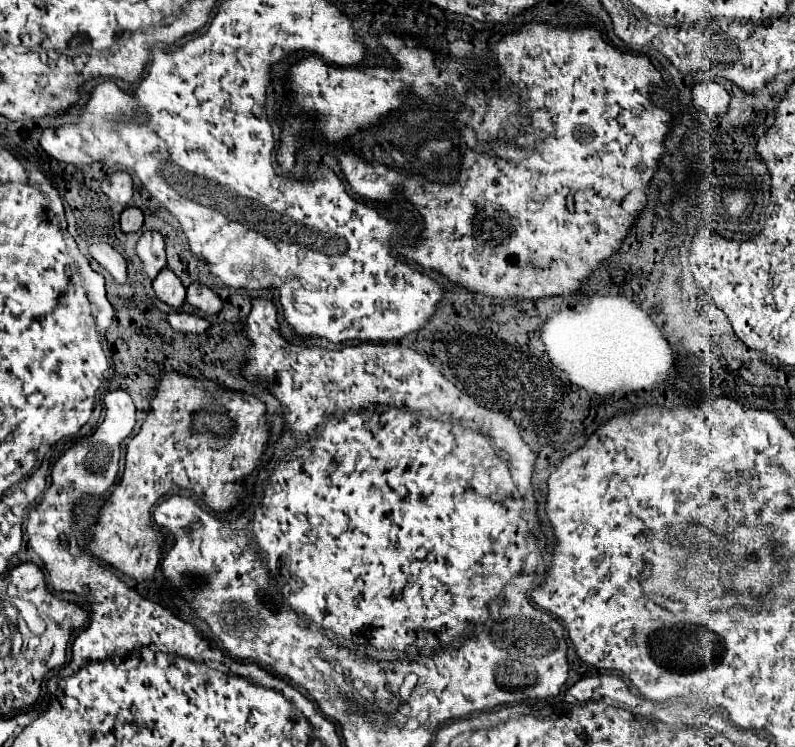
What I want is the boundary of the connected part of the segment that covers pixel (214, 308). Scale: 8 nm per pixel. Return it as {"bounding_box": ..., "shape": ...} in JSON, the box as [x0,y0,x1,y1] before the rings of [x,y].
{"bounding_box":[186,283,222,315],"shape":[[[192,283],[188,287],[186,301],[208,315],[216,315],[222,309],[222,299],[210,287],[206,287],[202,283]]]}

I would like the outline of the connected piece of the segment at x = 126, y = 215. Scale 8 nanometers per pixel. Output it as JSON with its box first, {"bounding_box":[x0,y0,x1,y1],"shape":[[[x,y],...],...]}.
{"bounding_box":[120,207,144,233],"shape":[[[126,207],[120,215],[120,225],[122,225],[122,231],[124,233],[134,233],[142,227],[144,223],[144,215],[138,207]]]}

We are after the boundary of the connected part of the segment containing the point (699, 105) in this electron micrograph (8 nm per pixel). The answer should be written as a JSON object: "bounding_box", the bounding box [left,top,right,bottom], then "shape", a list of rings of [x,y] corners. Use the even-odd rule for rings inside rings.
{"bounding_box":[692,81,730,117],"shape":[[[702,81],[692,87],[692,105],[708,117],[718,117],[728,109],[730,95],[724,85],[716,81]]]}

